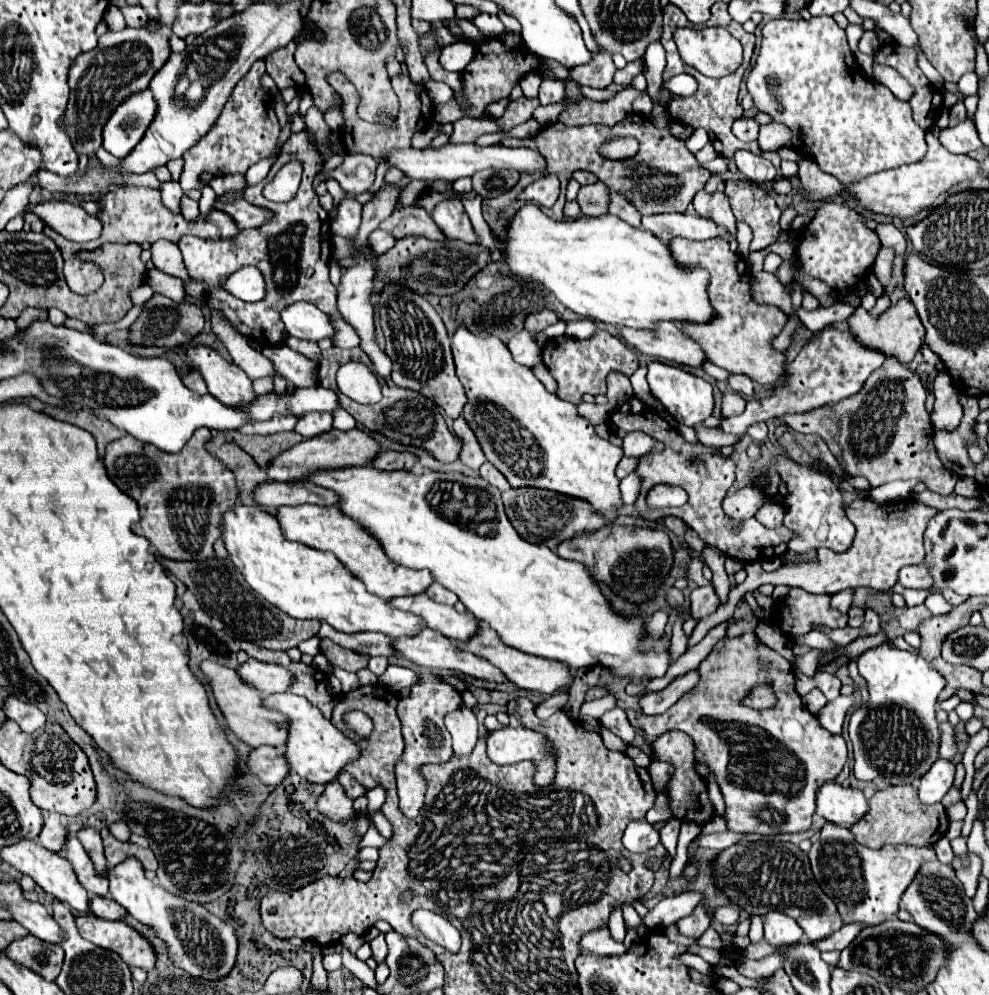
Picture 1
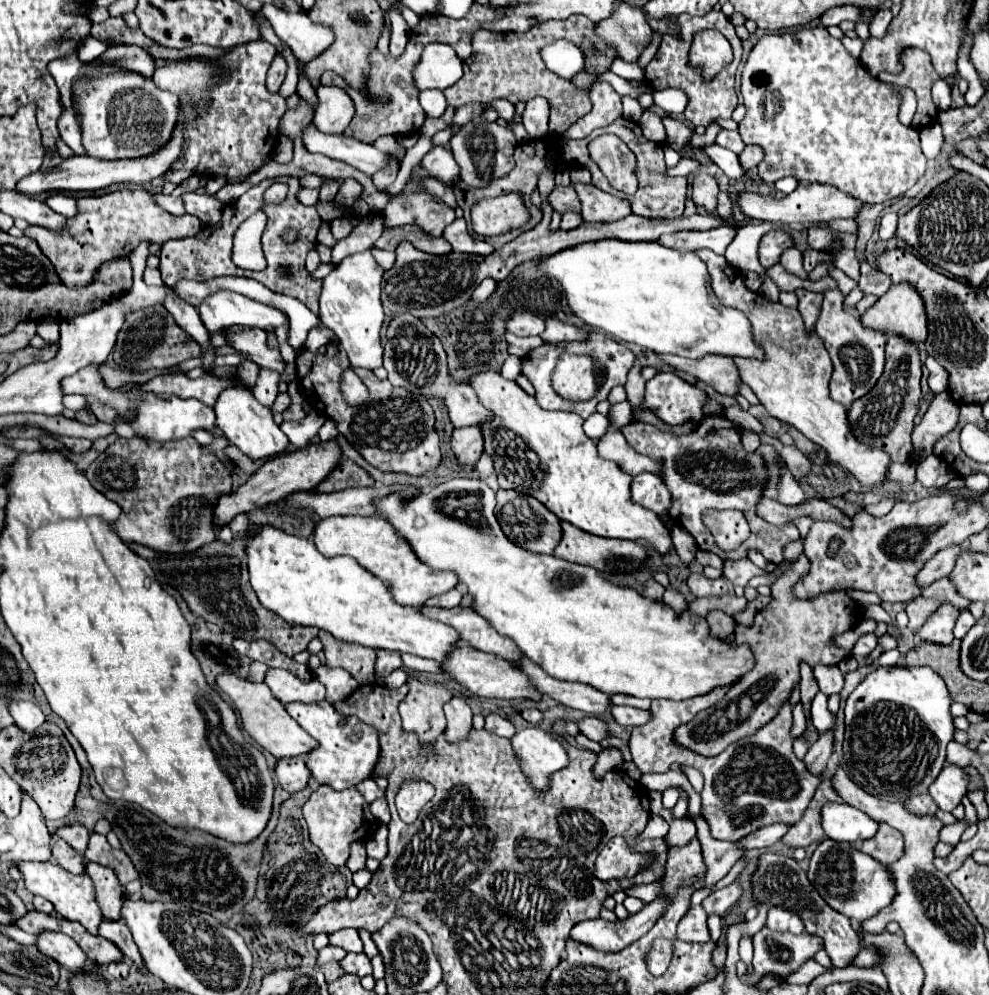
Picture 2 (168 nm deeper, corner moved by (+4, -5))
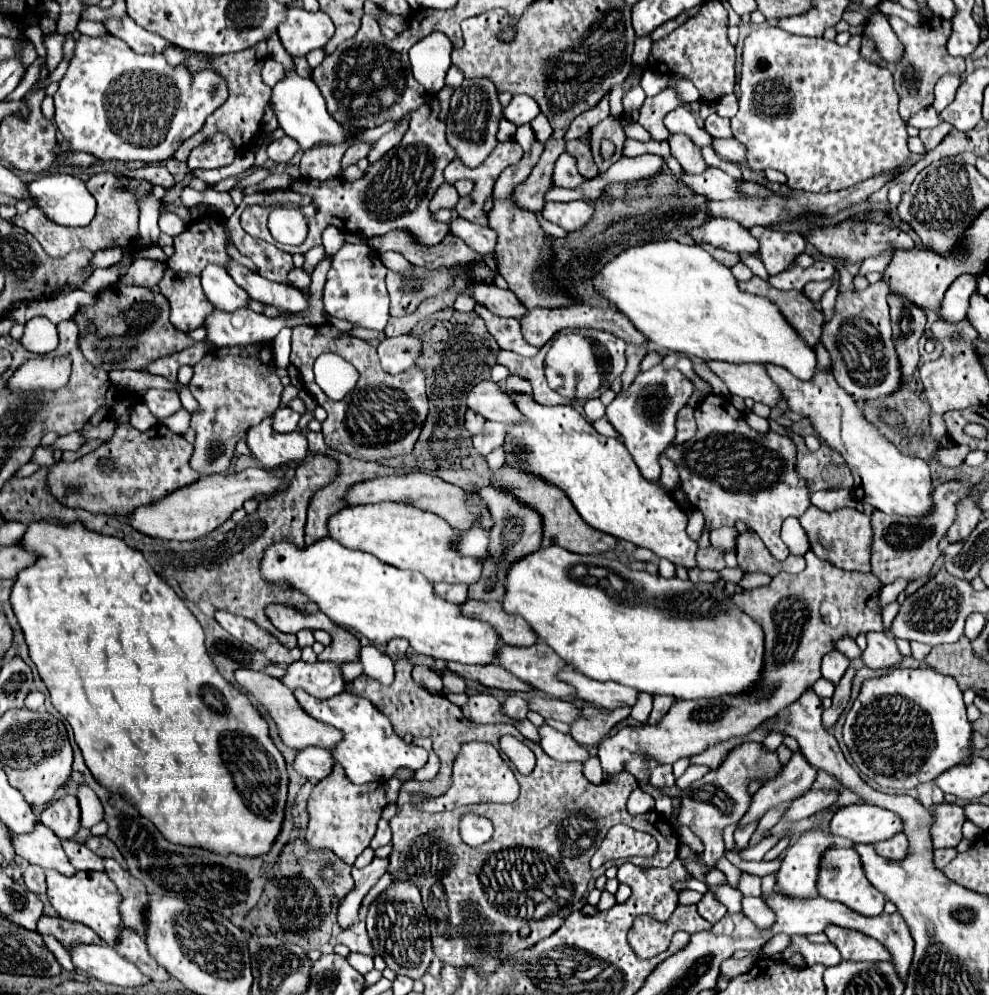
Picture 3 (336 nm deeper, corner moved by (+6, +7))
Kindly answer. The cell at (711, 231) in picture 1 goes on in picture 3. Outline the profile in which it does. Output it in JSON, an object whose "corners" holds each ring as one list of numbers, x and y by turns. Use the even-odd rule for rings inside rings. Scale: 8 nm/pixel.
{"corners":[[710,219,690,229,688,235,696,245,710,243,732,253,758,253,758,241,750,235,748,229,732,219]]}

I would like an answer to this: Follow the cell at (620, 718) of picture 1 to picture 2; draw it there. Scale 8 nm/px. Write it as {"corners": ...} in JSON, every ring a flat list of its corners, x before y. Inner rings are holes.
{"corners":[[584,717,578,721,578,733,586,735,592,741,602,741,606,739,606,723,598,717]]}

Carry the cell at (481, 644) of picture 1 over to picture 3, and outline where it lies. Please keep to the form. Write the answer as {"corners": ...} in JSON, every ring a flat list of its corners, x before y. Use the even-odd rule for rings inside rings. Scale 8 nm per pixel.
{"corners":[[562,669,556,675,570,687,574,687,574,695,586,703,592,703,596,707,604,709,616,709,624,705,634,705,638,691,632,687,624,687,616,681,596,681,588,679,586,675,580,675,578,671,572,669]]}

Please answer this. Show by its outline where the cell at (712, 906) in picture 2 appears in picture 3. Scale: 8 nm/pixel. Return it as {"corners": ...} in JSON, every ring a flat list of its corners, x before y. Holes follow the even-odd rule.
{"corners":[[764,837,756,847,748,847,748,849,742,849,742,861,762,861,766,851,770,847,774,847,778,843,780,837]]}

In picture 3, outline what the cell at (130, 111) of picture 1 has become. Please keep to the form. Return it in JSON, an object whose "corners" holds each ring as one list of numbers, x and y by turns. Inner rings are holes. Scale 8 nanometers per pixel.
{"corners":[[114,35,78,37,74,57,68,65,58,91,54,93,56,127,74,151,88,151,102,161,164,161,174,155,176,147,194,135,206,117,224,103,228,89,214,71,192,73,182,65,170,67,162,55,138,55]]}

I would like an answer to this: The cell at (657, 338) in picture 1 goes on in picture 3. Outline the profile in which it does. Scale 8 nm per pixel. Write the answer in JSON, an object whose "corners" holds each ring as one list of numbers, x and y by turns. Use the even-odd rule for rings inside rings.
{"corners":[[706,361,712,373,716,373,728,387,732,395,742,399,752,397,770,407,780,399,778,387,770,381,760,363,724,363,724,361]]}

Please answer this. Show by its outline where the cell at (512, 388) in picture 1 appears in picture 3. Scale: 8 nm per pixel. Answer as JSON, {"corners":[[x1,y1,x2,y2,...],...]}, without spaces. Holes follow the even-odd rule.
{"corners":[[508,393,508,397,522,413,524,423,512,425,510,435,506,435,504,439,504,453,506,453,504,465,506,467,538,475,542,481,562,489,572,501,572,505,576,507,576,511,580,513,580,517,594,529,610,533,618,539,632,541,638,547,646,547,654,551,658,557,672,561,674,565,682,565,686,569,696,567,694,555,696,555,698,545,686,535,688,517,684,515,684,511,678,507,678,503,672,497,668,497,664,491,660,491,656,485,648,483,640,475,640,469,636,467,634,459,630,457,622,441,600,435,574,407,568,407,568,405,546,407,534,401,532,395,528,393]]}

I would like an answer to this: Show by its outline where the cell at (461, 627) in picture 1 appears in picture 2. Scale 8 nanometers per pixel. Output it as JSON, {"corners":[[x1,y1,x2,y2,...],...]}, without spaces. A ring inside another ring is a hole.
{"corners":[[422,607,422,611,430,619,436,619,436,621,442,621,442,623,454,627,460,633,460,641,464,645,472,645,480,651,494,653,494,655,500,655,510,661,518,661,524,657,524,653,512,639,494,631,494,627,490,627,490,623,486,619,482,619,478,613,474,613,472,609]]}

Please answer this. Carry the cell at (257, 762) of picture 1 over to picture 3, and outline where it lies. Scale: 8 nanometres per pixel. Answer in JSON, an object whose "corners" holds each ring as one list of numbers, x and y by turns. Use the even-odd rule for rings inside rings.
{"corners":[[306,747,294,757,294,771,306,779,324,779,332,771,332,755,322,747]]}

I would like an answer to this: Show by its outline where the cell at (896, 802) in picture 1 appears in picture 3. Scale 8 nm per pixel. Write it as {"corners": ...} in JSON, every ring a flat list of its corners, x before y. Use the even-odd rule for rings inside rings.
{"corners":[[896,833,896,835,890,837,890,839,884,839,884,841,874,843,874,849,876,849,876,853,882,855,882,857,902,859,902,857,908,853,908,839,906,839,904,833]]}

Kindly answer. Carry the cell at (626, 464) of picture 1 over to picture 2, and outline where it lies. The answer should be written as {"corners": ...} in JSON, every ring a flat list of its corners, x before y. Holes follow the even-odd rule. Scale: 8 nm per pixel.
{"corners":[[612,421,608,423,608,431,598,441,598,453,606,459,616,461,622,467,622,471,626,471,630,475,638,475,638,473,648,471,648,473,662,477,662,463,658,459,650,459,650,457,636,453,626,443,622,429,616,427]]}

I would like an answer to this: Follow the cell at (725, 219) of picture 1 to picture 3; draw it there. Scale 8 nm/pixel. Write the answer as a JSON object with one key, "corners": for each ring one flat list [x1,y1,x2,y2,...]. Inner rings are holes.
{"corners":[[670,135,670,153,688,175,700,175,708,167,700,149,686,135]]}

